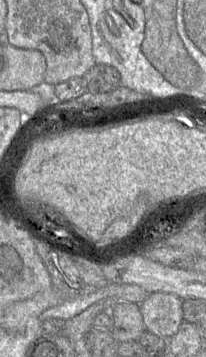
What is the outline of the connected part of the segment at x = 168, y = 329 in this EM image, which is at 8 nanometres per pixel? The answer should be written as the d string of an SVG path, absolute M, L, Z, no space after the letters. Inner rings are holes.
M148 294L140 304L145 329L164 338L172 338L184 321L183 300L174 294Z

